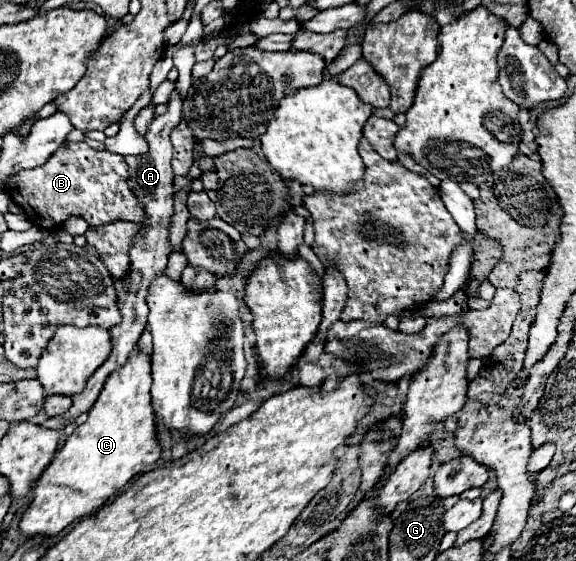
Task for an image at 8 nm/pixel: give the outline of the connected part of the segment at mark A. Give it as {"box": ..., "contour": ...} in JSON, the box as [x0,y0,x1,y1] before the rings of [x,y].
{"box":[40,92,182,430],"contour":[[[172,92],[170,100],[168,100],[168,112],[158,116],[150,128],[148,128],[148,154],[146,156],[126,156],[126,164],[128,164],[128,186],[132,188],[132,192],[136,192],[136,198],[140,200],[146,216],[144,216],[144,232],[138,232],[138,236],[134,236],[132,246],[130,246],[130,270],[126,272],[124,278],[114,280],[116,286],[116,294],[118,294],[118,310],[122,314],[122,322],[110,330],[112,334],[112,354],[110,358],[92,374],[92,378],[88,380],[84,392],[76,394],[72,398],[72,408],[68,414],[64,416],[56,416],[56,418],[48,418],[44,420],[40,426],[44,428],[52,428],[52,430],[62,430],[70,420],[74,422],[80,414],[88,412],[92,408],[92,404],[96,402],[106,378],[110,372],[122,368],[122,364],[128,360],[130,352],[136,348],[140,334],[146,328],[146,316],[148,316],[148,304],[146,304],[146,294],[148,294],[148,286],[150,282],[160,276],[166,270],[168,264],[168,256],[172,254],[172,246],[170,246],[170,226],[172,226],[172,214],[174,214],[174,172],[172,172],[172,144],[170,144],[170,132],[176,126],[176,122],[180,122],[182,118],[182,100],[178,98],[176,92]]]}

